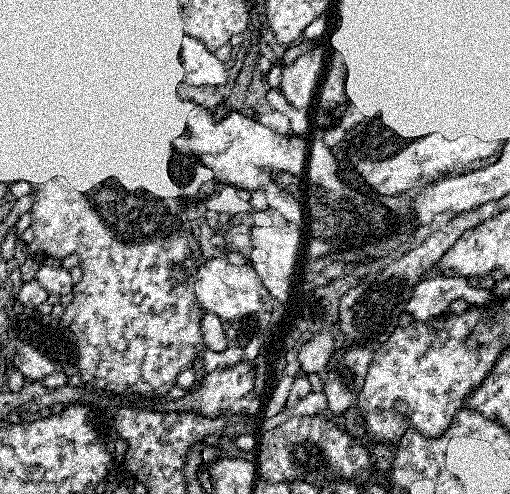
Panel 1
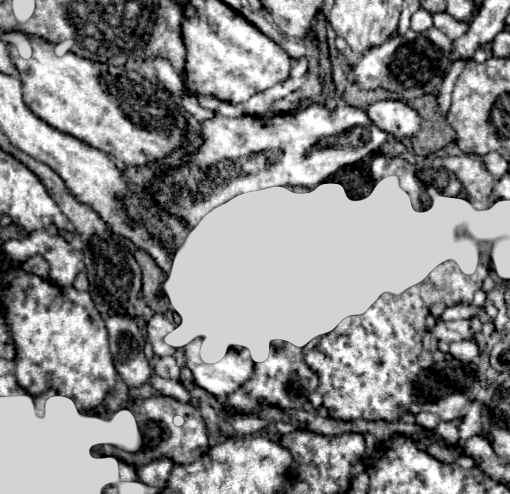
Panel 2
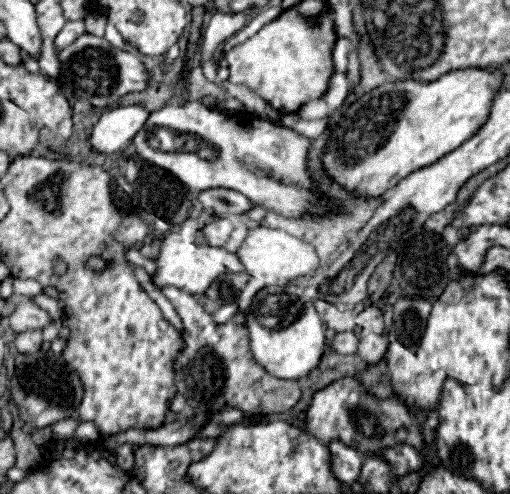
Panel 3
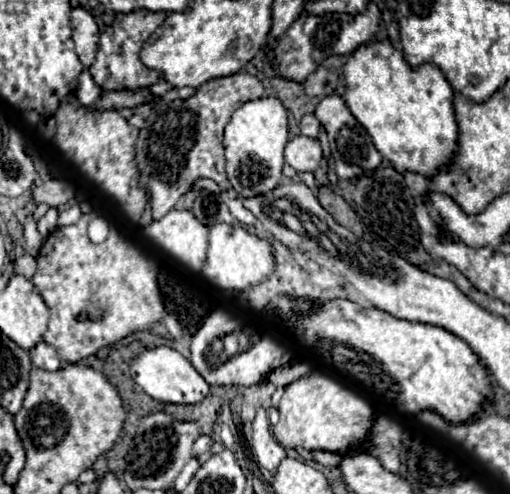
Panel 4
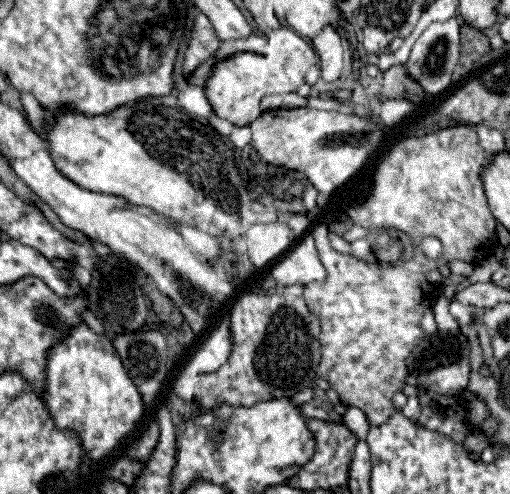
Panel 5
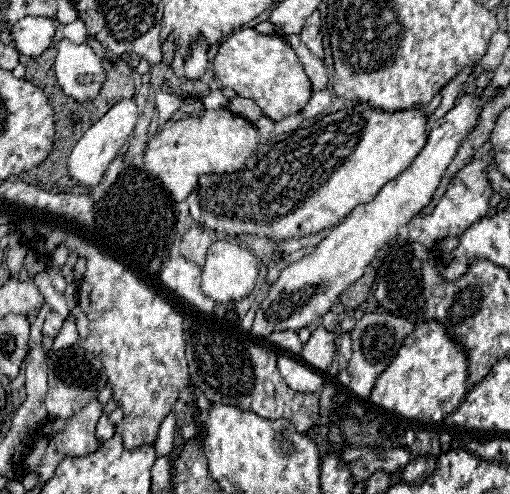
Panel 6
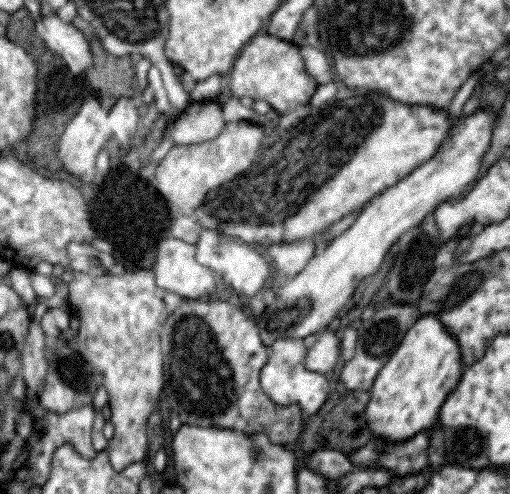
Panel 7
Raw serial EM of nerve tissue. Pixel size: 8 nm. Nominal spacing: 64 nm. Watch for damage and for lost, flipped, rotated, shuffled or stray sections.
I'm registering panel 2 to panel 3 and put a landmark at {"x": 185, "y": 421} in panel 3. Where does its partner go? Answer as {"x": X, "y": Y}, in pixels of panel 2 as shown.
{"x": 314, "y": 418}

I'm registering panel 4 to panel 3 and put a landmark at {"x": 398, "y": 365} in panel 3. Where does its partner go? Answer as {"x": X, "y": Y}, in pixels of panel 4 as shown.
{"x": 360, "y": 86}

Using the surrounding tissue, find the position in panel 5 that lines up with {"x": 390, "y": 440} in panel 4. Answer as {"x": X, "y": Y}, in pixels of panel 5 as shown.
{"x": 194, "y": 39}

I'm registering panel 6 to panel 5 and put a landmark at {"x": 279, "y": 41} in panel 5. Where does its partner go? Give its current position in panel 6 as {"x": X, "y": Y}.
{"x": 249, "y": 45}

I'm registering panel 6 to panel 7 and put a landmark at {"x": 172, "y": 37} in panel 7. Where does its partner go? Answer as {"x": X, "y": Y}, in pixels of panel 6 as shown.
{"x": 163, "y": 25}

